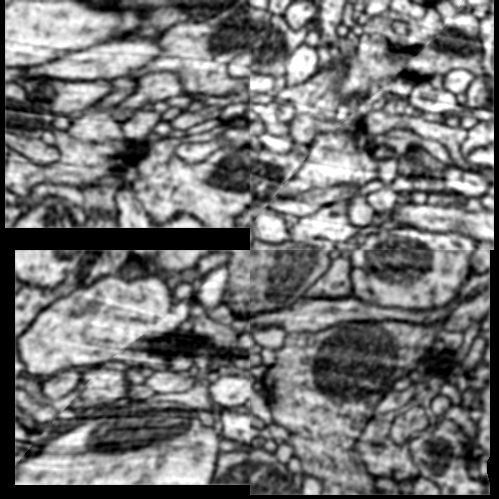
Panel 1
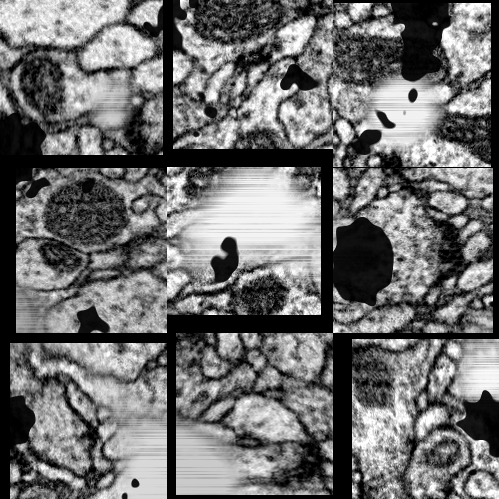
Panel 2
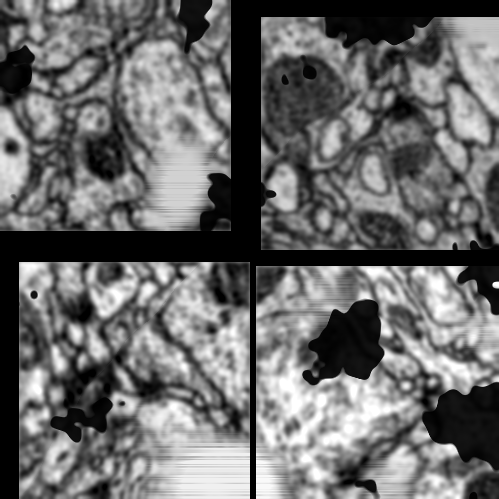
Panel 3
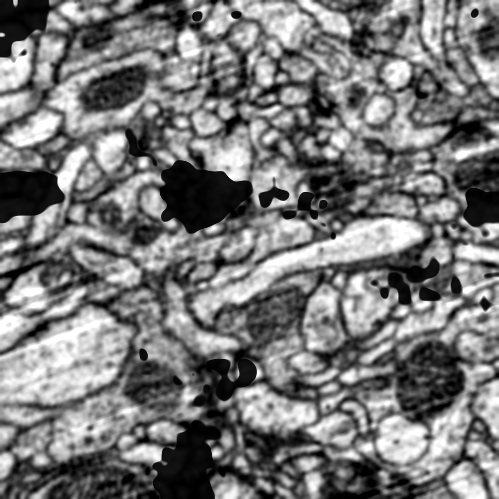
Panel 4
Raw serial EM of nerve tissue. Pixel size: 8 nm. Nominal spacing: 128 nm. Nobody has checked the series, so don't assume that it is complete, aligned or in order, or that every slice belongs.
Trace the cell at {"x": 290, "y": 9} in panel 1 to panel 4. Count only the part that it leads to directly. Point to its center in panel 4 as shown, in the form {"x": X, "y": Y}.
{"x": 243, "y": 38}

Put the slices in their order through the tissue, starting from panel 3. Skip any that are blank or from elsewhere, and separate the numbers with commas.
3, 2, 1, 4

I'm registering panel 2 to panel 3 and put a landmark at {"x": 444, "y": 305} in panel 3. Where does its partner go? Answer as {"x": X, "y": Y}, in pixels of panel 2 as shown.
{"x": 319, "y": 109}

